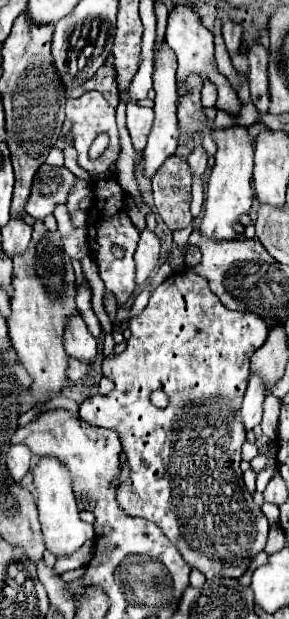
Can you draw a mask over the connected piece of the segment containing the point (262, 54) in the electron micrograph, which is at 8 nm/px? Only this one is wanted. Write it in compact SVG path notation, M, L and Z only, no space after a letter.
M258 43L252 45L248 51L248 65L252 103L256 105L258 113L268 113L268 51Z

